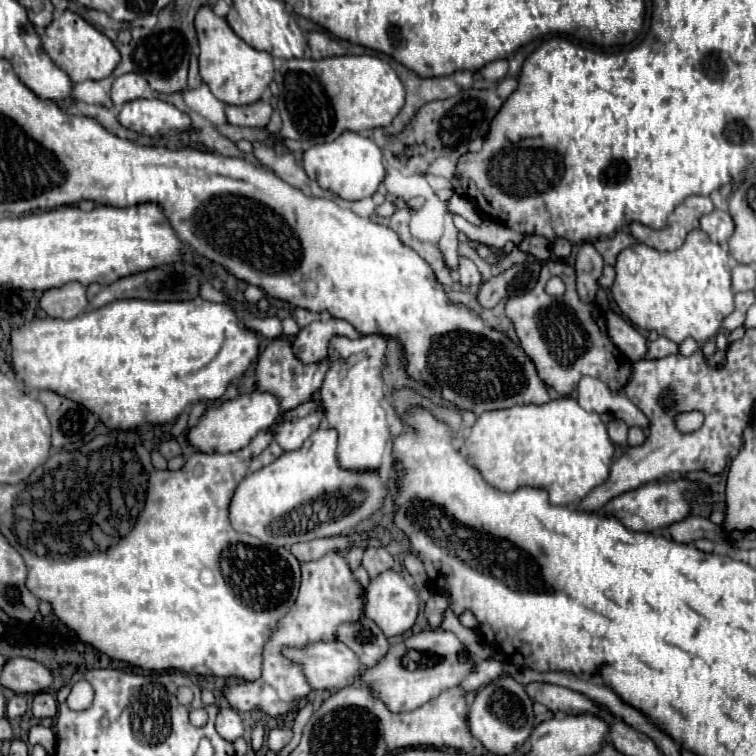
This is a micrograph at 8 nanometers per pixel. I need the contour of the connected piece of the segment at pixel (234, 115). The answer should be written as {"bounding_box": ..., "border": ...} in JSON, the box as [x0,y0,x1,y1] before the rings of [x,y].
{"bounding_box":[226,100,272,128],"border":[[[258,100],[256,104],[250,106],[226,106],[226,118],[234,126],[248,126],[248,128],[266,128],[270,122],[272,108],[268,102]]]}

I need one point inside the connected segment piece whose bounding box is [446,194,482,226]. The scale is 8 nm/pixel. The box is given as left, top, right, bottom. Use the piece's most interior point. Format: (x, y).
(457, 204)

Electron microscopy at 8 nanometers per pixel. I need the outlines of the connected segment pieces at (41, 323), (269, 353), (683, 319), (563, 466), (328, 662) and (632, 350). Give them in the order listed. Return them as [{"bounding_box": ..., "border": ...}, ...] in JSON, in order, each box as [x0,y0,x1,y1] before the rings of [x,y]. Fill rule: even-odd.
[{"bounding_box":[10,300,258,430],"border":[[[116,300],[110,302],[102,308],[90,310],[84,316],[76,316],[74,320],[60,320],[60,318],[34,318],[30,322],[24,322],[20,328],[12,330],[10,336],[10,346],[12,346],[12,368],[16,370],[16,378],[24,384],[24,392],[32,390],[52,390],[68,400],[76,400],[84,408],[88,408],[92,414],[96,414],[110,430],[132,430],[144,422],[158,422],[166,424],[178,418],[184,408],[194,402],[204,402],[204,400],[216,400],[220,398],[228,384],[236,378],[242,376],[244,370],[250,366],[250,362],[258,356],[258,336],[244,328],[240,320],[236,318],[236,310],[230,304],[216,304],[208,300],[190,300],[190,302],[150,302],[150,300]]]},{"bounding_box":[256,338,330,420],"border":[[[276,338],[260,352],[260,356],[256,360],[256,390],[270,392],[280,400],[280,406],[282,406],[280,420],[284,420],[284,412],[294,410],[296,406],[314,398],[314,394],[320,390],[328,370],[330,370],[328,358],[324,358],[316,364],[304,364],[296,358],[296,354],[292,350],[292,342],[288,338]]]},{"bounding_box":[610,230,734,344],"border":[[[692,230],[686,242],[672,252],[658,252],[646,244],[628,246],[618,254],[616,280],[610,288],[620,312],[632,324],[644,324],[644,330],[656,330],[660,336],[682,344],[686,338],[706,342],[714,338],[724,318],[734,310],[734,292],[730,288],[730,254],[720,244],[712,244],[702,230]]]},{"bounding_box":[464,396,614,506],"border":[[[572,396],[550,400],[544,404],[516,404],[504,410],[482,412],[472,426],[472,432],[464,440],[464,456],[480,468],[480,474],[488,484],[502,492],[514,492],[520,486],[538,486],[548,490],[550,504],[578,506],[596,486],[600,486],[608,474],[614,458],[614,442],[606,432],[606,424],[596,412],[586,412]]]},{"bounding_box":[282,640,362,690],"border":[[[322,640],[322,642],[312,642],[312,644],[306,644],[304,648],[300,646],[284,646],[282,648],[282,654],[284,658],[288,658],[292,664],[296,664],[304,678],[308,680],[308,684],[312,688],[318,688],[318,690],[334,690],[334,688],[342,688],[342,686],[348,686],[352,682],[356,682],[360,678],[360,672],[362,672],[362,664],[356,660],[354,652],[350,652],[344,644],[340,644],[338,640]]]},{"bounding_box":[606,310,646,362],"border":[[[608,310],[606,312],[606,328],[608,328],[610,340],[620,348],[620,352],[624,352],[624,356],[628,360],[636,362],[636,360],[644,358],[646,338],[634,326],[630,326],[620,314]]]}]

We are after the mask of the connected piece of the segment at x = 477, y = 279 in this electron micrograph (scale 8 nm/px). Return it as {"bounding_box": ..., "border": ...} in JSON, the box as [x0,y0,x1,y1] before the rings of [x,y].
{"bounding_box":[458,256,482,288],"border":[[[460,256],[460,266],[458,266],[458,276],[460,276],[460,284],[470,286],[470,288],[478,288],[478,284],[482,282],[482,276],[476,268],[476,264],[464,256]]]}

